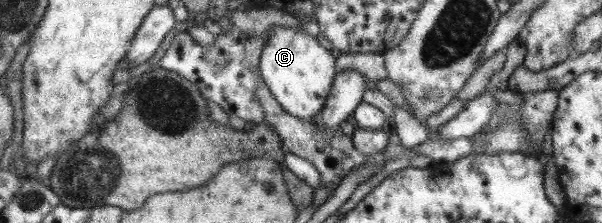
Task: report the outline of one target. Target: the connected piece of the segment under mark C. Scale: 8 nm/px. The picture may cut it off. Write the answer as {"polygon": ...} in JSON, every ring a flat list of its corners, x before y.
{"polygon":[[275,25,262,46,258,74,287,114,312,122,330,93,335,68,333,56,321,48,313,36,307,36,301,29]]}

